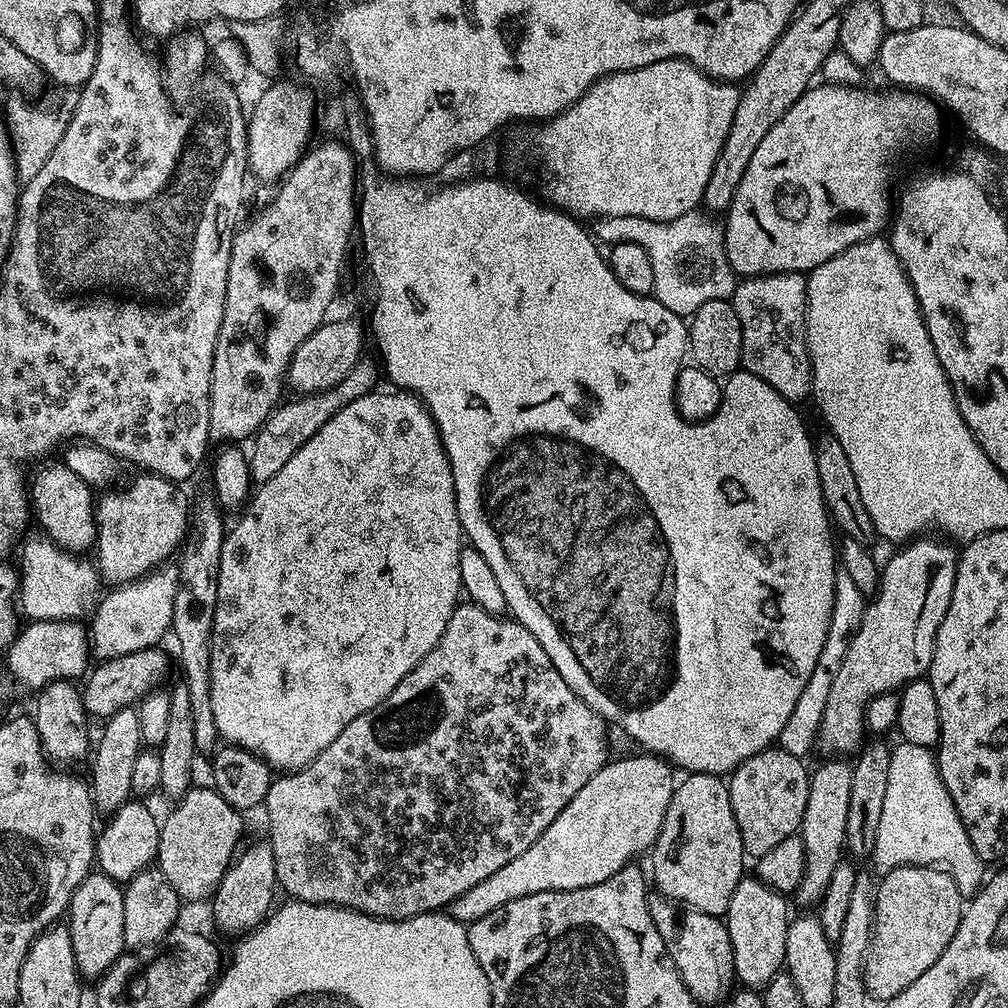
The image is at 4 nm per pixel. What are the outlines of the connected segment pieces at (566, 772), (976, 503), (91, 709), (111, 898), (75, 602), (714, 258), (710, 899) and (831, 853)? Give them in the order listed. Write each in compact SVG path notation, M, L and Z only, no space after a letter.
M457 603L438 646L434 646L434 650L430 650L430 654L426 654L426 658L422 658L382 702L378 702L378 706L366 710L366 714L358 714L358 718L354 718L354 722L350 722L350 726L346 726L346 730L342 730L342 734L338 734L338 738L305 768L273 779L262 812L268 815L266 839L274 854L276 883L283 891L285 888L293 900L353 908L382 920L405 920L423 912L447 909L458 894L466 894L466 890L478 886L478 882L490 878L490 874L502 870L506 862L514 862L522 850L530 850L530 846L538 842L542 830L562 814L566 802L570 802L570 798L574 798L574 794L578 794L578 790L609 762L608 731L606 721L566 686L566 678L554 670L554 662L550 662L546 650L542 650L538 638L534 638L526 626L507 615L482 610L477 604Z
M883 235L872 236L868 240L850 246L842 254L822 262L808 277L808 313L806 314L806 338L808 339L808 353L812 363L812 391L811 399L816 399L820 407L820 416L829 424L830 432L836 436L846 450L847 461L854 470L855 481L858 482L862 503L870 514L870 520L875 528L877 537L885 536L888 540L908 542L919 537L927 528L936 528L945 537L953 541L967 542L978 538L987 532L1000 530L1004 527L1004 484L1006 477L994 466L992 459L982 450L976 441L976 436L966 426L962 414L956 405L956 395L952 392L952 383L946 378L942 366L938 362L938 354L934 354L934 342L930 342L930 334L926 330L924 315L920 313L918 298L914 294L908 275L900 264L900 259L894 254L891 243Z
M157 646L138 650L136 653L124 654L122 657L101 659L96 664L97 668L95 665L87 673L83 681L84 686L82 684L84 710L89 717L107 718L119 708L133 707L148 695L153 686L160 686L160 683L168 676L168 656L162 649L163 647Z
M99 870L89 872L84 881L74 890L68 903L66 927L70 934L70 942L74 946L76 968L80 971L81 977L103 976L108 967L125 951L126 914L122 910L123 901L123 887Z
M47 538L21 543L18 563L18 608L29 621L71 620L83 617L88 599L96 592L98 568L91 559L59 548Z
M700 210L666 222L633 216L597 216L591 221L590 232L597 241L609 240L608 244L612 246L638 242L638 246L646 250L652 265L652 295L676 316L688 318L708 301L731 299L738 283L738 277L726 258L725 248L704 248L704 244L712 244L712 236L708 236L708 223L712 220L711 215Z
M693 772L683 778L684 781L681 779L675 785L661 832L650 849L650 880L659 895L683 904L686 908L702 910L702 914L723 917L730 906L730 898L734 898L738 882L746 876L746 853L742 846L742 834L738 834L738 822L734 822L734 806L730 806L727 783L717 773Z
M828 758L825 764L811 769L808 777L806 810L802 814L799 835L808 847L808 865L802 874L798 897L804 904L819 905L824 891L830 886L830 874L834 866L842 863L846 852L846 817L850 811L850 780L852 764L844 758Z

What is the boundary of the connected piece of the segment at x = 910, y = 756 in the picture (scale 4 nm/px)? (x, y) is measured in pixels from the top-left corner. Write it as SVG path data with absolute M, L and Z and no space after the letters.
M903 742L897 745L890 754L890 778L871 863L876 863L880 874L902 864L939 866L954 878L961 897L971 898L985 883L986 864L974 850L966 834L966 826L962 826L962 818L950 798L950 790L946 790L946 782L942 782L933 749Z

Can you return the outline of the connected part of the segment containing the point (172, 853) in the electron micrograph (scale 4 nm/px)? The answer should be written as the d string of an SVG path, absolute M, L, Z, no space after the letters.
M193 786L181 800L171 805L172 813L163 817L155 863L160 873L174 886L181 901L204 900L216 891L229 864L241 847L245 817L237 812L215 788Z

